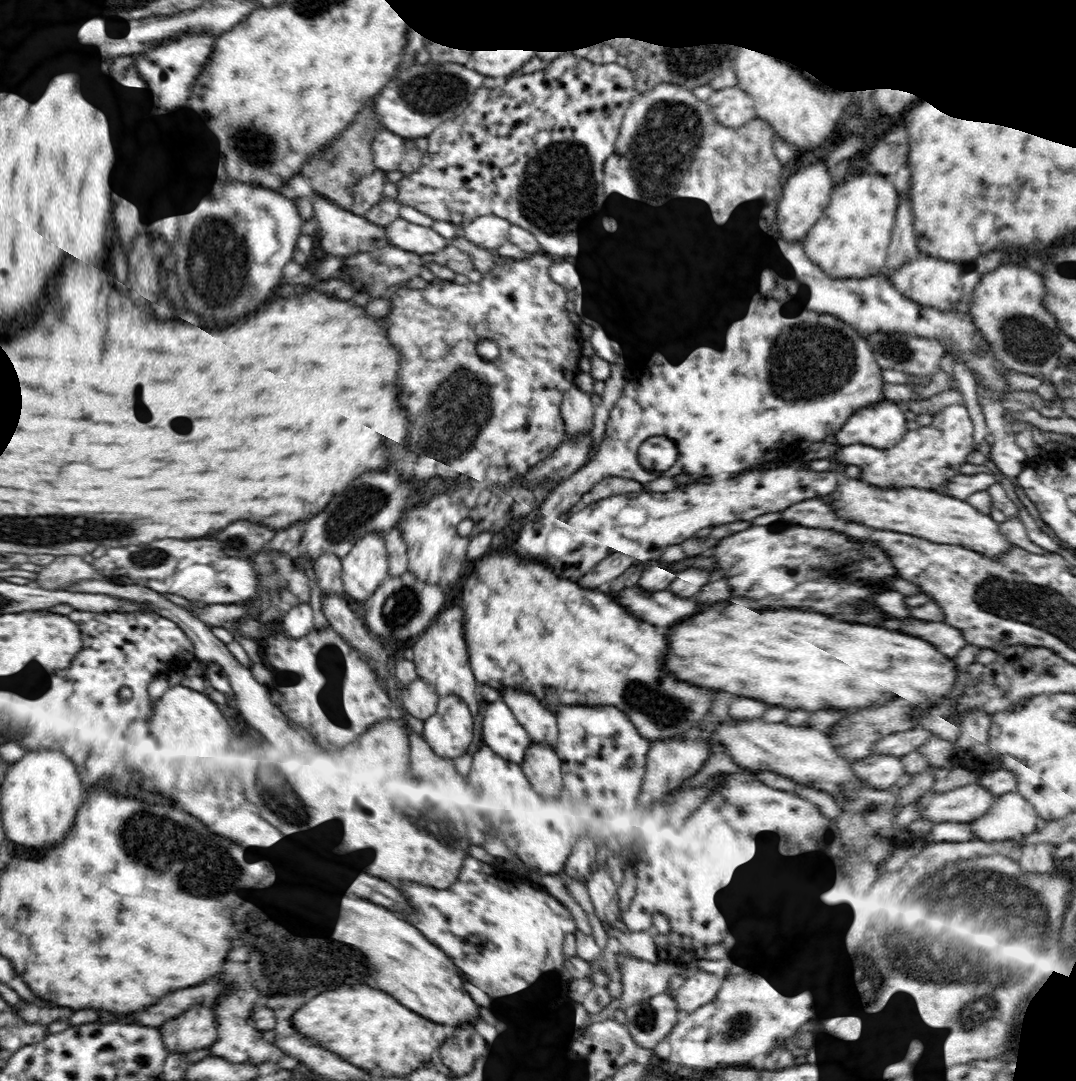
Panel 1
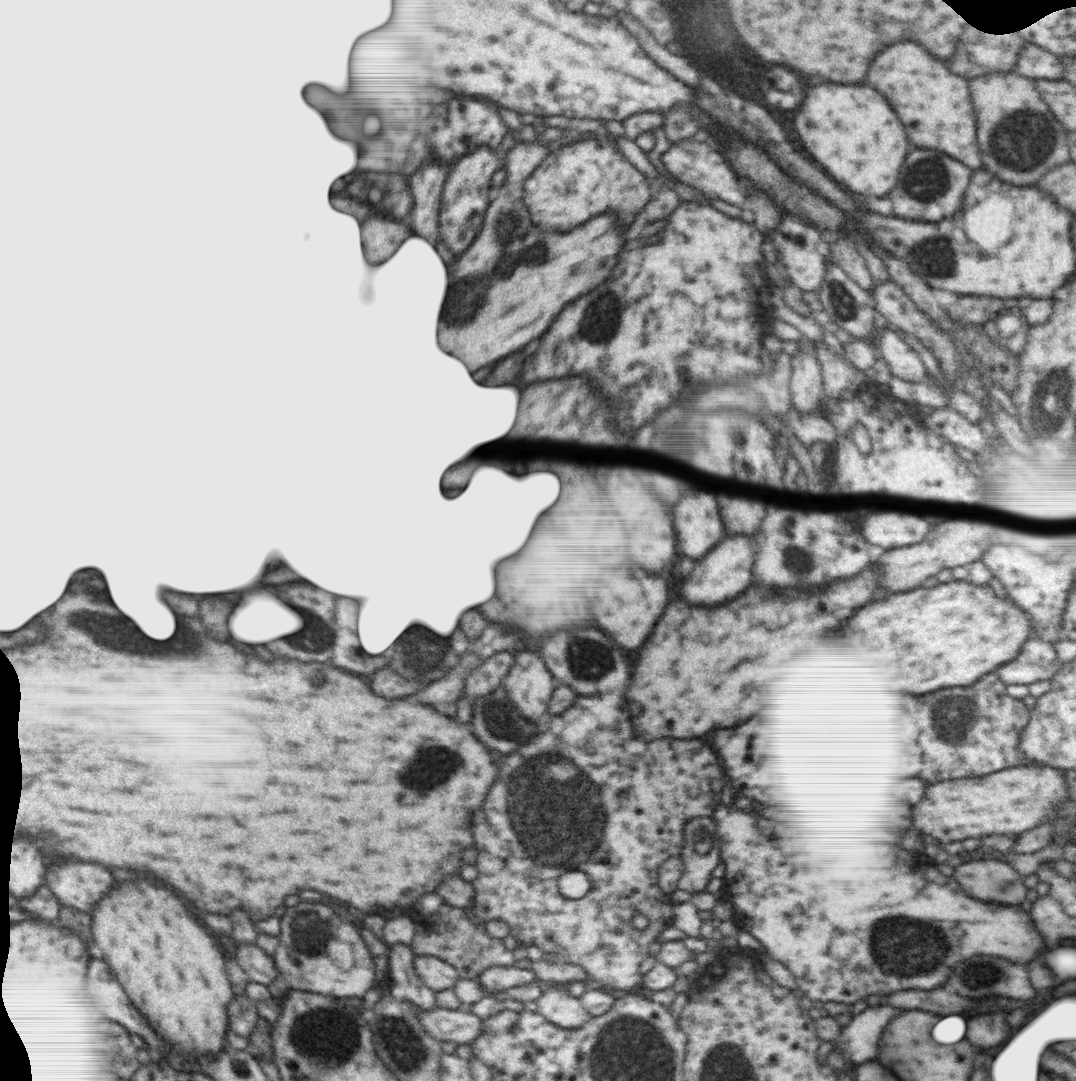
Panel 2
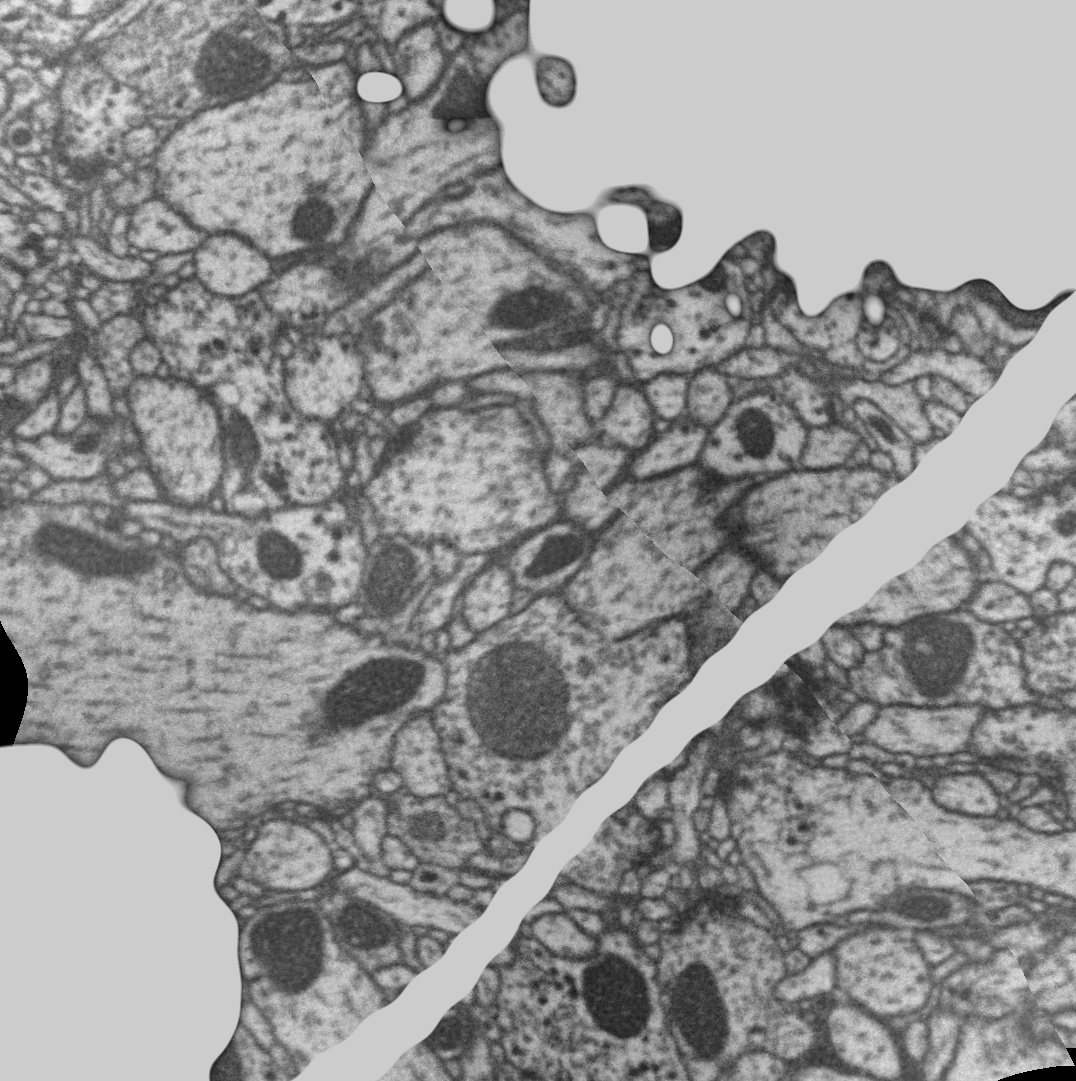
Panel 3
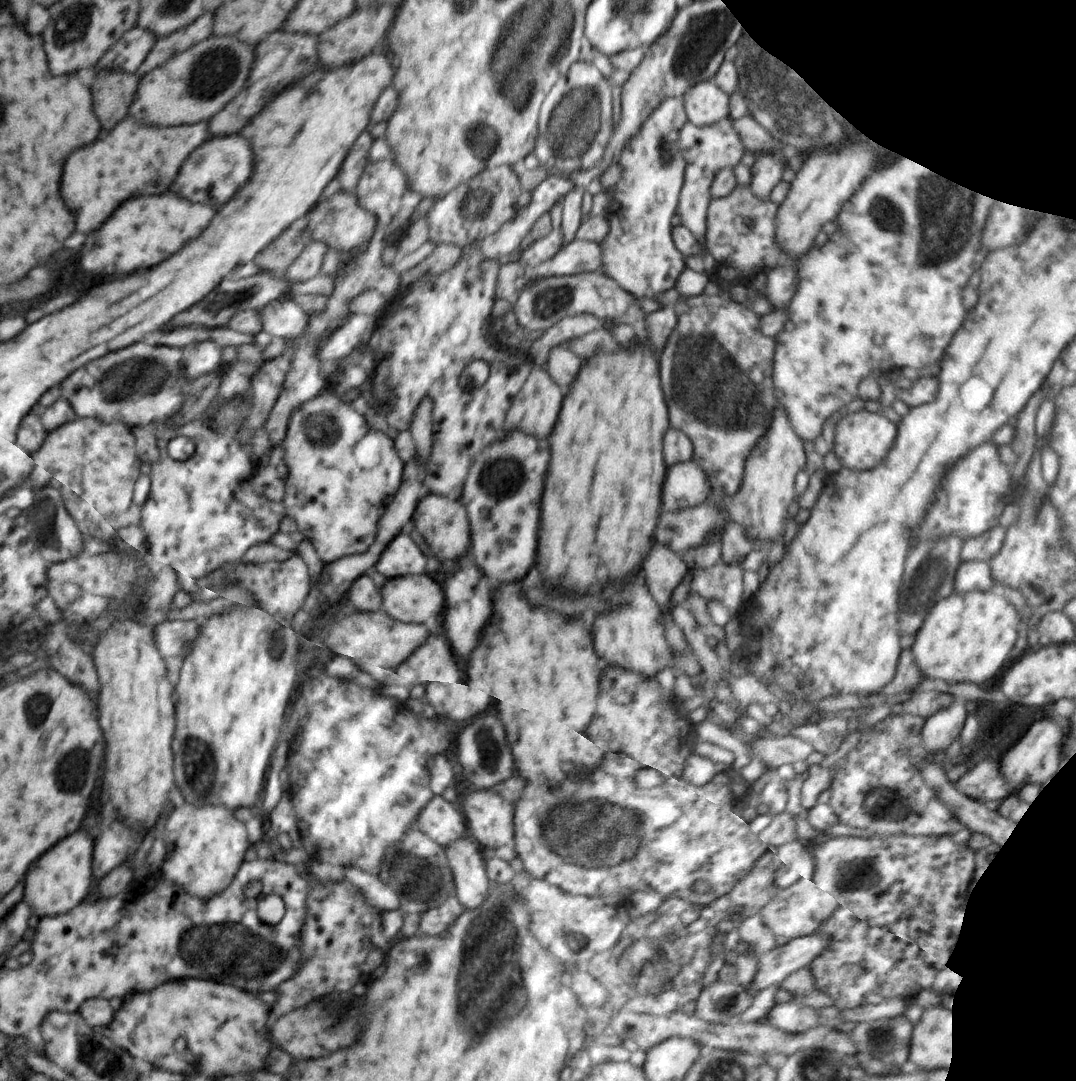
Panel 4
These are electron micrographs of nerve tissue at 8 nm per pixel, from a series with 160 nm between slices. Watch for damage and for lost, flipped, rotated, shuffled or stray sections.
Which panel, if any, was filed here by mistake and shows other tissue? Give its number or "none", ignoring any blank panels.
none

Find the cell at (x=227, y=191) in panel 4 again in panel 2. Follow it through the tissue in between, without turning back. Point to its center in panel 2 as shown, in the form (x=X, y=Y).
(x=931, y=186)

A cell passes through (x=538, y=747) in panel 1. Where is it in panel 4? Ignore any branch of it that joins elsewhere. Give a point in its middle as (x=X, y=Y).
(x=443, y=520)

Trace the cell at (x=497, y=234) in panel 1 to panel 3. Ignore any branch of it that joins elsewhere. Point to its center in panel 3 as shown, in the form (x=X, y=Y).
(x=558, y=934)

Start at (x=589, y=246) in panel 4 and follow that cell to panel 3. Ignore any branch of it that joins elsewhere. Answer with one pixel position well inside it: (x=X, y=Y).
(x=902, y=403)

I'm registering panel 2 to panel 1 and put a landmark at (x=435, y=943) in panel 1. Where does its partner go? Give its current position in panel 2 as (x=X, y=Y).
(x=616, y=280)

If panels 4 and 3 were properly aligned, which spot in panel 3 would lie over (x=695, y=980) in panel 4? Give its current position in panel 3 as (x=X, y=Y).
(x=433, y=875)

